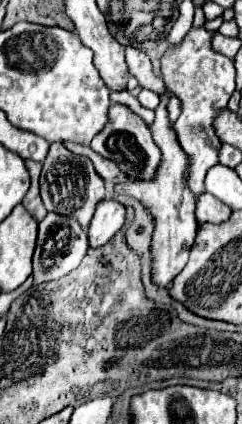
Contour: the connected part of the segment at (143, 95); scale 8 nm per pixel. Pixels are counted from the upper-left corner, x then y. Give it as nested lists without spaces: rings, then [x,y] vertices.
[[[145,88],[139,92],[139,96],[137,96],[137,98],[139,98],[139,102],[141,102],[145,108],[151,108],[151,110],[159,104],[159,96],[157,96],[155,92],[145,90]]]

